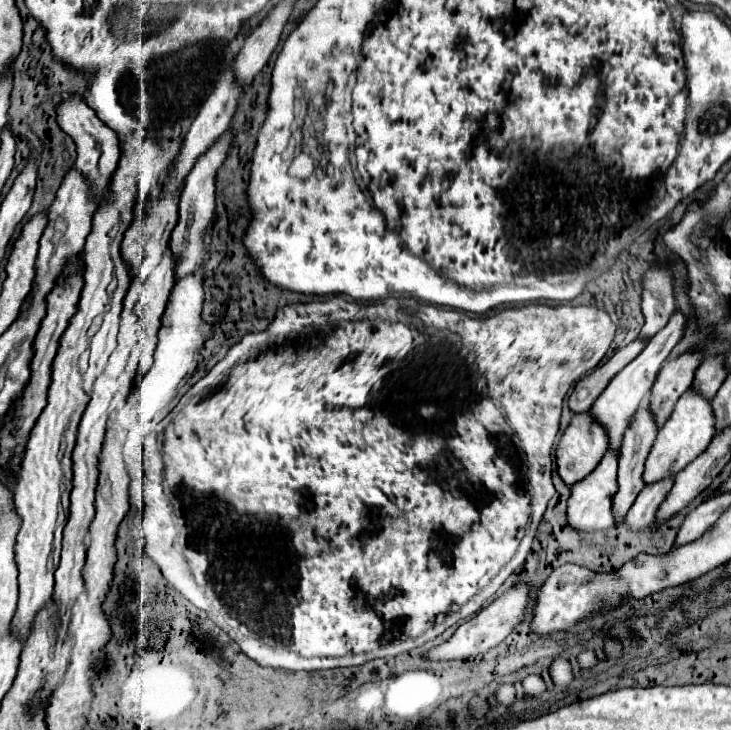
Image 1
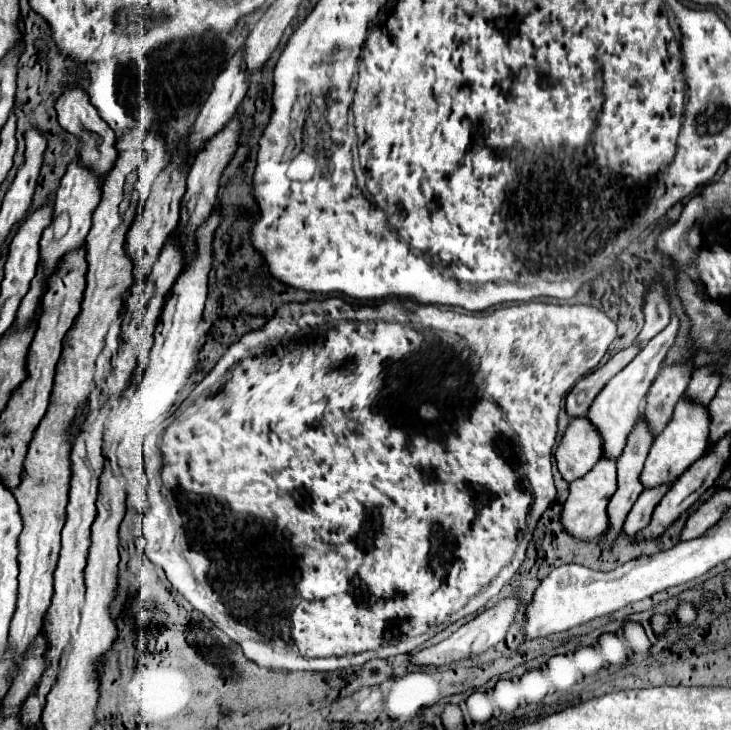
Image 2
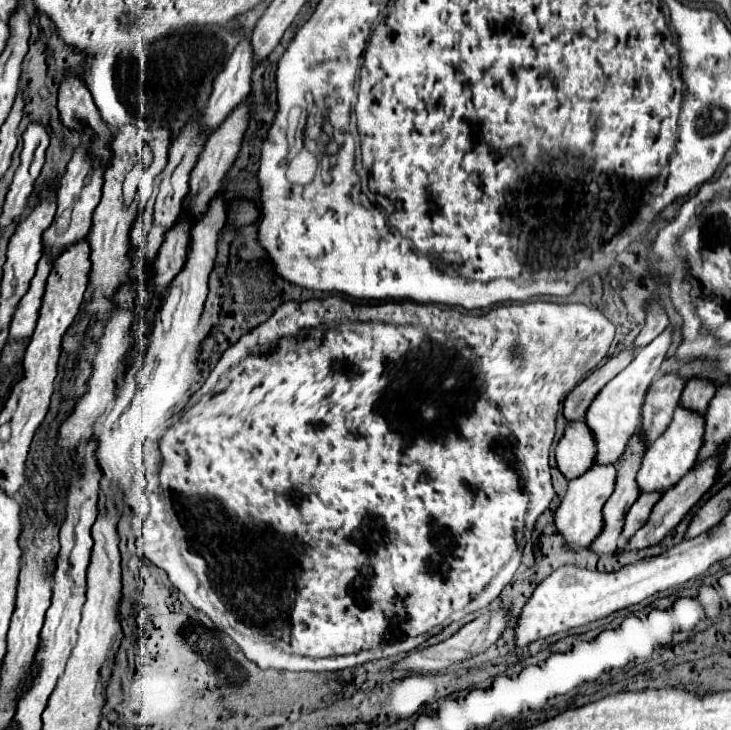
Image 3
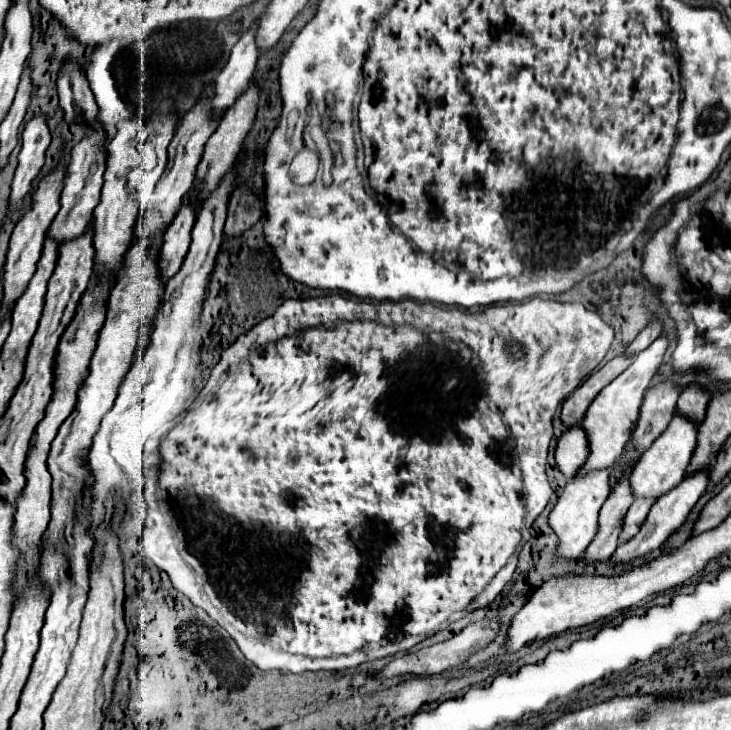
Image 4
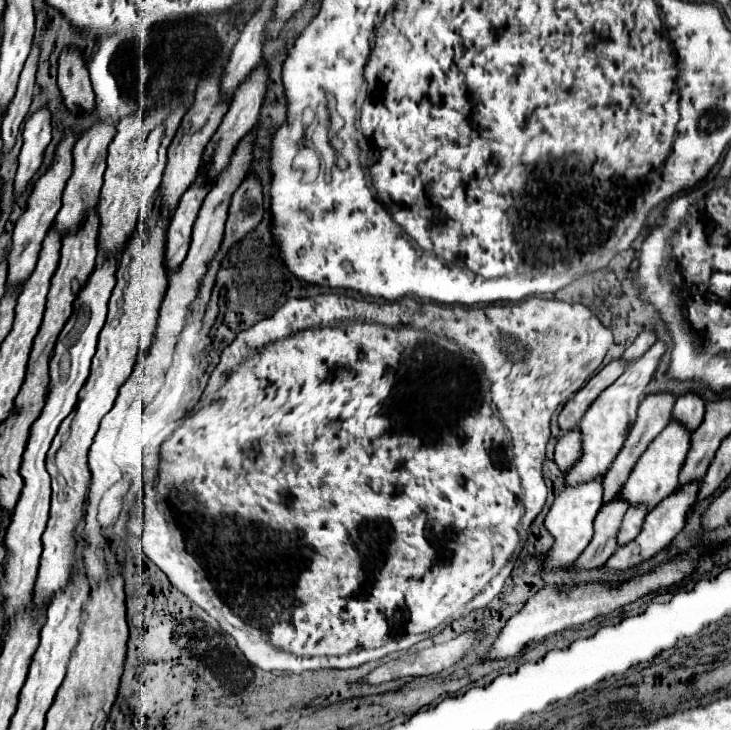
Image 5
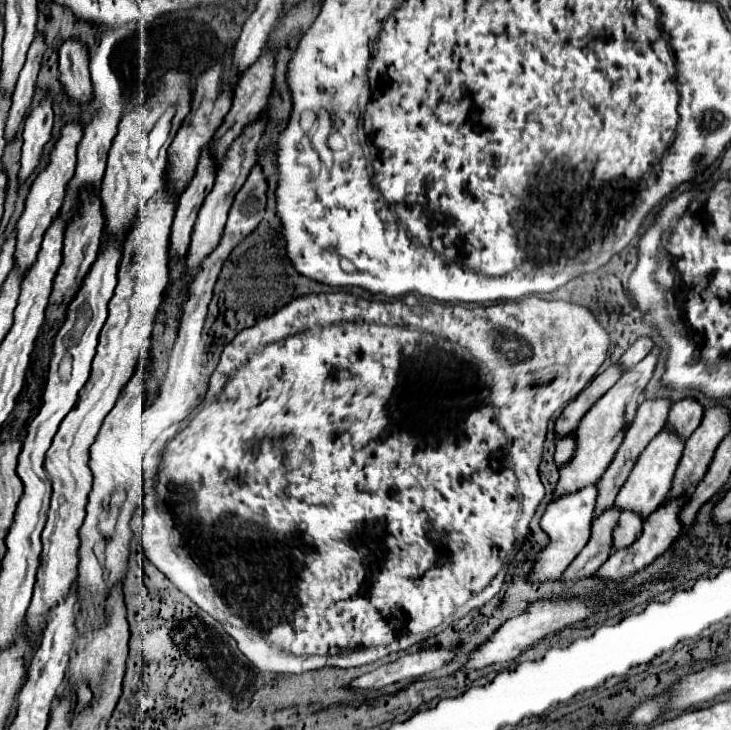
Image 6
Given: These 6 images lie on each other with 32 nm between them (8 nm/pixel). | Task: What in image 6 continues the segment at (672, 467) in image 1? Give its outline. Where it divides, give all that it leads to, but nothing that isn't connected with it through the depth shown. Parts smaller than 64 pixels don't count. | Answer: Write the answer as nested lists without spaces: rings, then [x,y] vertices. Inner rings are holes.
[[[662,430],[638,456],[638,460],[632,468],[632,474],[628,476],[628,480],[620,488],[612,506],[618,512],[640,512],[640,516],[644,516],[644,520],[646,520],[648,512],[654,512],[660,506],[660,502],[664,500],[666,492],[670,490],[672,476],[674,476],[674,470],[676,470],[676,464],[680,460],[682,450],[684,450],[684,442],[680,440],[680,436],[674,432],[668,432],[668,430],[666,432]]]

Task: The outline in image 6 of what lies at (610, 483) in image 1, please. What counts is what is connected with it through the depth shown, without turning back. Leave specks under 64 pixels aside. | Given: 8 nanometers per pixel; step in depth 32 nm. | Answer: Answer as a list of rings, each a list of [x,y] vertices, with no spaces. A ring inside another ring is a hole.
[[[586,486],[574,494],[566,494],[552,502],[546,512],[540,518],[540,528],[544,530],[548,538],[548,544],[536,554],[532,570],[528,574],[530,584],[546,584],[550,580],[558,580],[562,572],[568,568],[568,564],[578,556],[578,552],[586,546],[590,538],[590,528],[592,528],[592,510],[596,502],[596,488]]]

